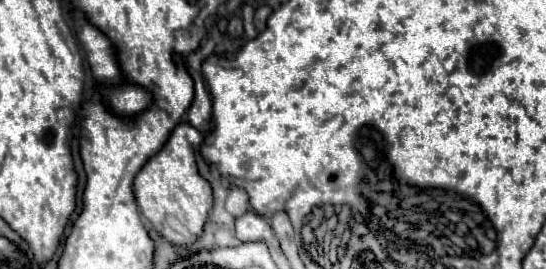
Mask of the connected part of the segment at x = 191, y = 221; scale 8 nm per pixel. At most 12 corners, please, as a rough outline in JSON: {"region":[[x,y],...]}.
{"region":[[181,121],[133,181],[145,221],[189,245],[213,207],[205,135]]}

